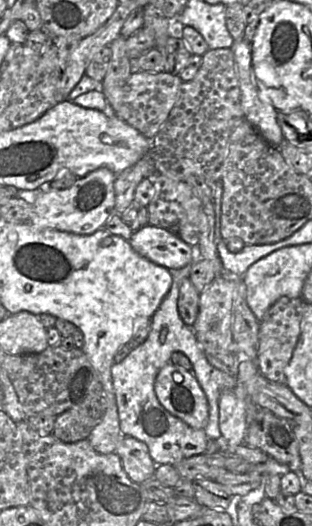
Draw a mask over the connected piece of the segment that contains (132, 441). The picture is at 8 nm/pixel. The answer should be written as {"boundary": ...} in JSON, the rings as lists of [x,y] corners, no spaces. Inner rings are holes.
{"boundary":[[[122,436],[115,453],[120,457],[125,472],[134,482],[141,484],[154,477],[157,466],[144,442],[131,436]]]}

